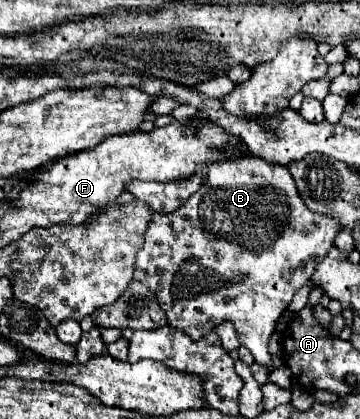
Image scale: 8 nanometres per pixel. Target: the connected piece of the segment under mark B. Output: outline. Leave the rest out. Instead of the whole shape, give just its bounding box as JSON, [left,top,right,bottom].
[134,156,340,364]

